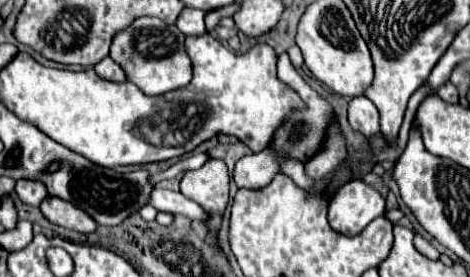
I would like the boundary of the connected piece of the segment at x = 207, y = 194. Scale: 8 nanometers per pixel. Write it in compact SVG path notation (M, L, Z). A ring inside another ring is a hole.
M210 159L196 171L186 171L180 181L180 193L210 213L206 223L210 231L218 231L220 227L222 213L228 205L228 183L230 175L226 163L220 159Z

